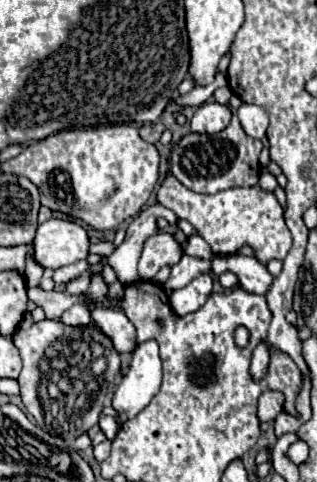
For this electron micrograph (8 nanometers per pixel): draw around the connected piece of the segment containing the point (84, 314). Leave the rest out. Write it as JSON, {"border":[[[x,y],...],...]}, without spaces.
{"border":[[[74,304],[70,310],[66,310],[60,318],[66,326],[92,326],[90,310],[82,304]]]}

